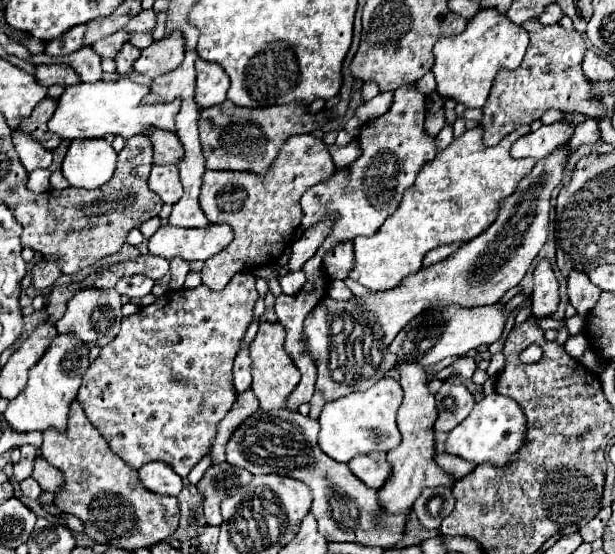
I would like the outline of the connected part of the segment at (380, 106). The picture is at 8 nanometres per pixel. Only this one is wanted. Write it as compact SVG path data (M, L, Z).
M379 92L375 98L363 102L363 104L355 110L355 118L359 118L361 122L379 118L379 116L383 116L383 114L389 110L391 102L393 102L393 94L391 94L391 92Z

